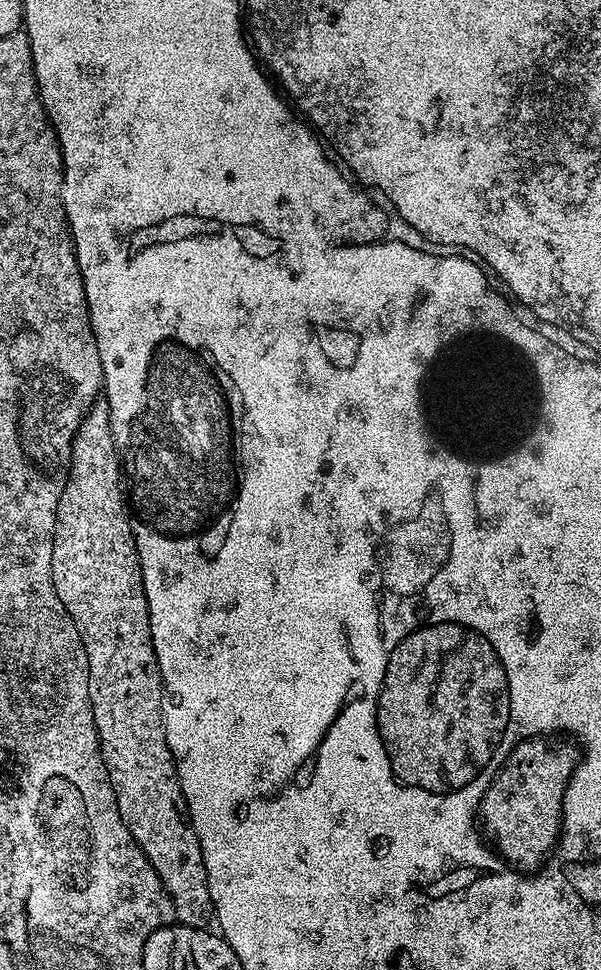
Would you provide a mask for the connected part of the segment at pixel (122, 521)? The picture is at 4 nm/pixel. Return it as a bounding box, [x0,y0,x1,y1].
[52,411,214,930]

